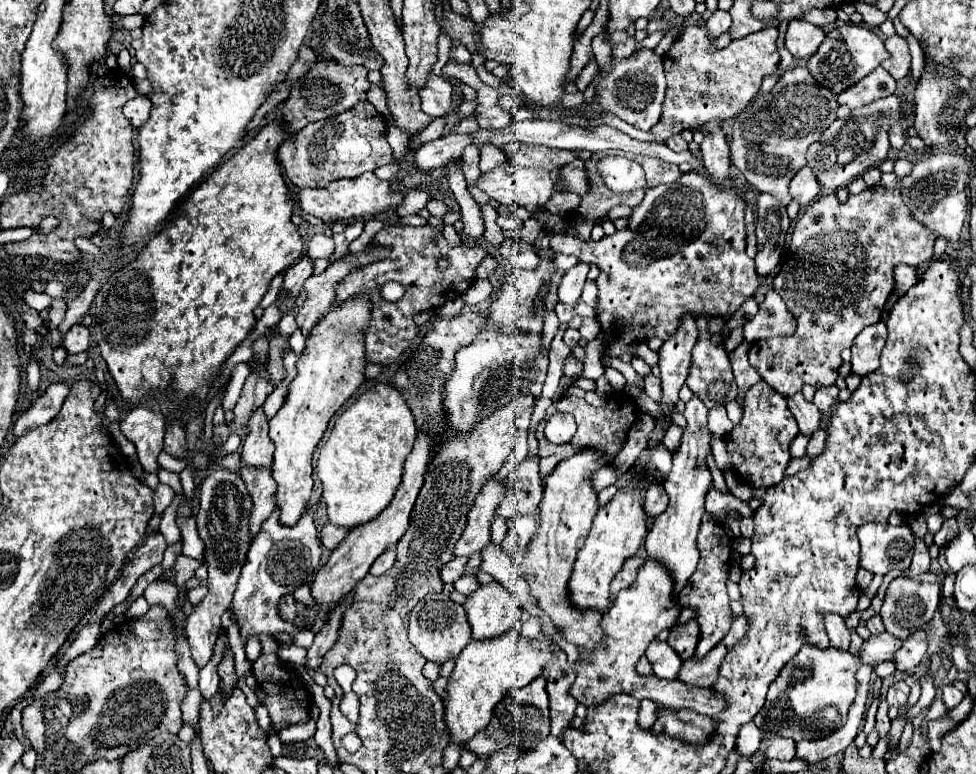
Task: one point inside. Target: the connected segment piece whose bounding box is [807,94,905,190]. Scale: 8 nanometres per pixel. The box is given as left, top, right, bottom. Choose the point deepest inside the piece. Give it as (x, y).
(849, 146)

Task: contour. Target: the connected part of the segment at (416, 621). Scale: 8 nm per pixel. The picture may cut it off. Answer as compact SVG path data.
M427 594L411 612L409 620L409 640L419 650L419 654L433 662L445 662L449 658L457 658L461 648L471 642L471 626L467 622L465 608L453 602L447 594Z

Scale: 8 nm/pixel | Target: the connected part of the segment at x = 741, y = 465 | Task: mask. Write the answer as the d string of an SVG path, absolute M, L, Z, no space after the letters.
M761 380L747 390L743 418L727 436L725 444L731 454L735 472L739 472L753 488L767 488L779 484L785 478L785 468L789 466L789 444L799 434L799 426L791 416L787 398Z

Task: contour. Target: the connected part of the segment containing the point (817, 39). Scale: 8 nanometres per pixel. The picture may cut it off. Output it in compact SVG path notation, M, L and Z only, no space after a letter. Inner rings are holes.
M799 18L789 22L787 34L785 34L785 46L795 58L807 60L817 52L823 40L825 40L825 32L819 26Z

